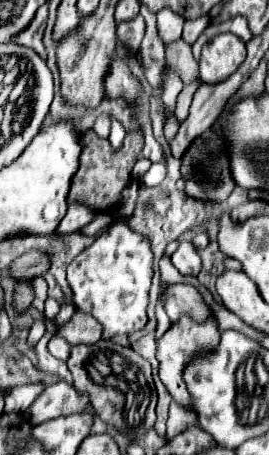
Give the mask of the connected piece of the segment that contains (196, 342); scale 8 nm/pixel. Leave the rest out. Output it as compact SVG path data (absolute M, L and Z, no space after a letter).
M180 319L178 323L172 323L170 329L156 341L156 359L160 363L160 379L168 387L174 401L178 401L182 407L190 409L190 393L186 389L186 383L182 379L182 367L190 359L194 351L200 349L214 349L220 341L220 331L216 319L206 319L206 323L194 323L194 319Z

